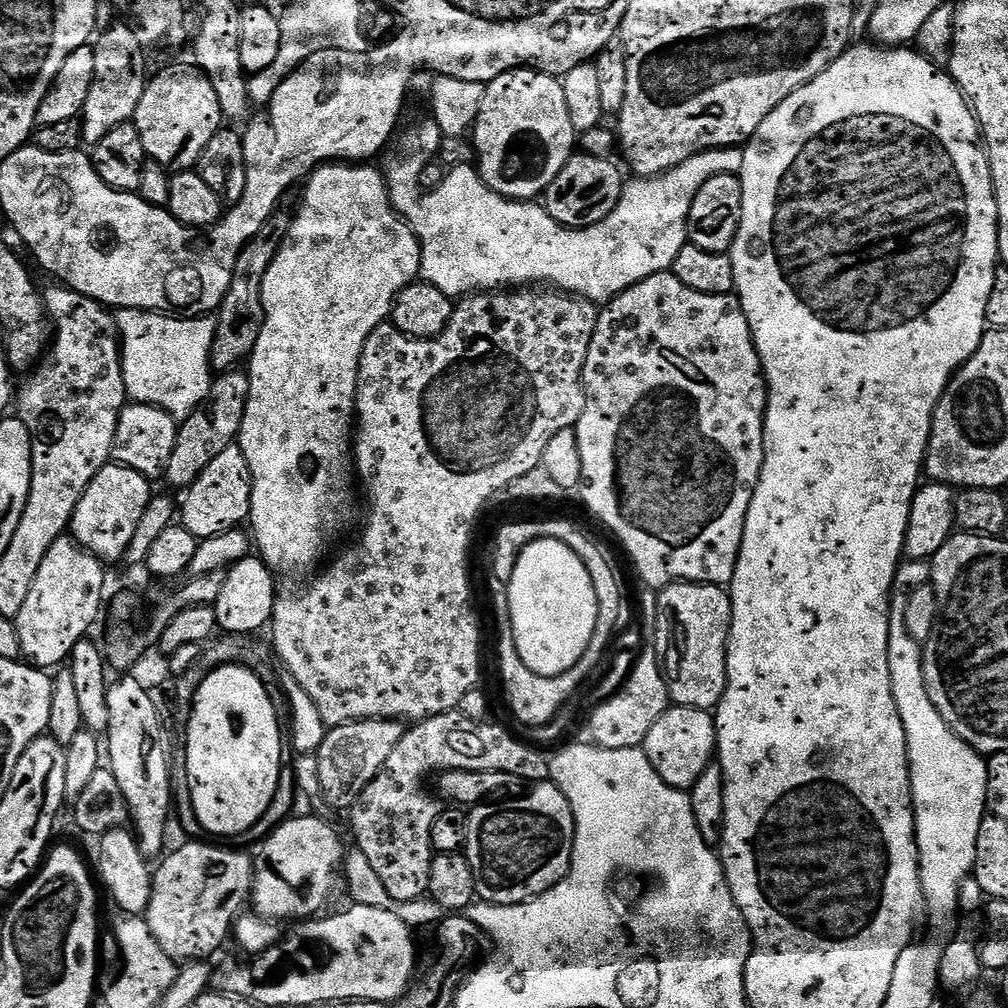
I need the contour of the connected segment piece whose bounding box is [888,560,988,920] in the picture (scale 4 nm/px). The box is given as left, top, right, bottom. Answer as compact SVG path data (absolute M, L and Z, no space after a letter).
M908 560L896 569L892 583L892 610L888 635L888 661L890 662L890 686L894 690L894 706L898 706L898 718L906 730L908 769L912 783L912 812L916 816L916 849L920 855L920 891L923 903L938 919L944 920L957 911L962 882L973 875L976 867L976 843L978 830L988 802L988 760L967 744L938 714L924 681L924 649L921 641L910 638L906 630L906 602L909 592L918 590L932 579L932 566L928 560Z

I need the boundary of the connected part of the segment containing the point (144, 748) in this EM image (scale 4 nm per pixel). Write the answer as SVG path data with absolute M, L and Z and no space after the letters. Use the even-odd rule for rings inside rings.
M132 674L125 676L128 676L125 680L108 685L106 706L110 710L110 722L106 733L106 760L128 803L130 824L142 854L156 858L165 851L168 816L170 820L174 808L168 769L170 747L164 741L165 721L154 710L148 688L140 685Z

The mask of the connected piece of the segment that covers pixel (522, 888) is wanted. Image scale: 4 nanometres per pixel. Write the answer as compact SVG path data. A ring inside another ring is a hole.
M540 782L535 785L536 788L527 793L523 797L522 805L524 809L519 812L516 806L501 806L496 802L485 802L477 804L468 812L468 843L466 845L466 855L470 862L470 870L474 870L474 886L476 887L476 895L483 903L486 904L524 904L527 900L532 900L536 896L542 895L546 890L550 890L563 880L564 875L570 870L572 865L572 847L574 846L574 838L576 837L576 819L572 813L570 802L566 798L566 794L562 794L562 790L557 784L551 782Z

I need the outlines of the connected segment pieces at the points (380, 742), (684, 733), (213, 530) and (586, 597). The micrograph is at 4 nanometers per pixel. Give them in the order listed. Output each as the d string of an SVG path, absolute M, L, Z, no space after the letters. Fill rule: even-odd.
M355 720L337 728L328 728L324 733L324 741L314 753L323 803L328 803L332 808L351 809L362 790L366 790L382 766L386 766L390 750L398 746L405 731L405 725L398 720Z
M669 706L662 718L658 718L654 726L650 726L650 734L646 734L642 747L654 770L669 786L691 790L694 782L698 782L698 778L702 778L708 765L713 763L718 752L713 713Z
M239 443L222 450L222 454L218 454L218 458L214 458L214 462L202 470L185 496L188 497L184 504L182 500L178 520L186 530L190 530L190 534L196 536L197 541L239 529L243 525L240 523L249 519L252 510L252 475Z
M535 540L521 550L506 588L514 642L522 662L539 676L555 678L570 670L570 666L574 666L582 654L586 654L598 622L598 598L594 594L594 582L590 582L590 574L586 566L582 566L582 558L578 558L570 546L557 540Z

